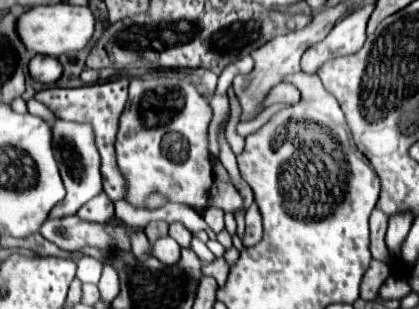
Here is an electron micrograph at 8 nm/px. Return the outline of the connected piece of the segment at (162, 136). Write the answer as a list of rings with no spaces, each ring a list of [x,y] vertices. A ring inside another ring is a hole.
[[[175,71],[149,79],[131,79],[129,101],[121,113],[115,141],[117,165],[125,179],[125,201],[129,205],[143,209],[149,195],[159,193],[169,203],[183,203],[197,211],[213,233],[223,229],[223,211],[209,199],[213,157],[207,149],[207,129],[211,115],[213,111],[203,95]]]

